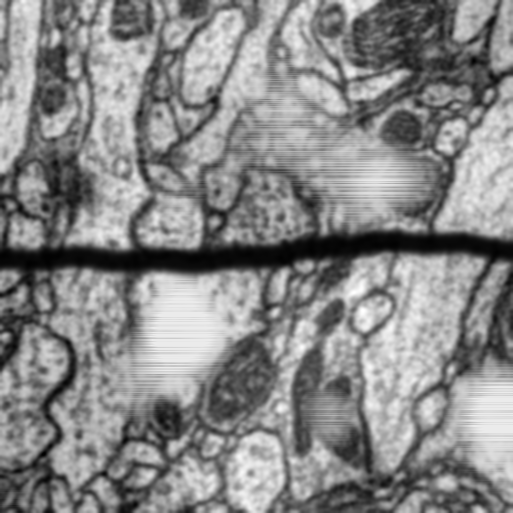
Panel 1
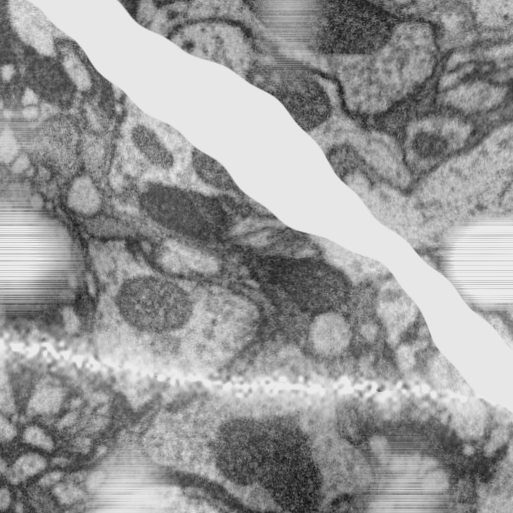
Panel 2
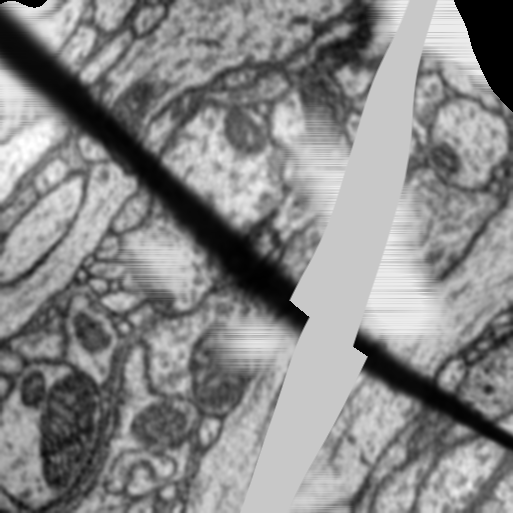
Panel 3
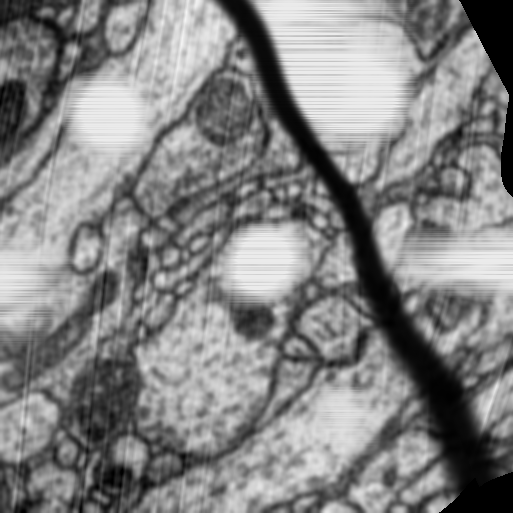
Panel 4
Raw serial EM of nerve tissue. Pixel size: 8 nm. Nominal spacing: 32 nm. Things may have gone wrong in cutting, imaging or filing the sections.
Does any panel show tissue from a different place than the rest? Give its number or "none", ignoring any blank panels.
2

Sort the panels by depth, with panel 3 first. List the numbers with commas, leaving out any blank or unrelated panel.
3, 1, 4

